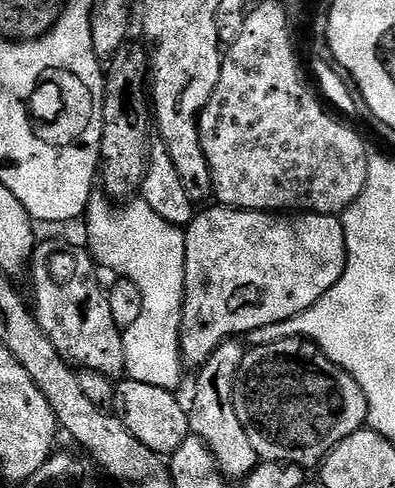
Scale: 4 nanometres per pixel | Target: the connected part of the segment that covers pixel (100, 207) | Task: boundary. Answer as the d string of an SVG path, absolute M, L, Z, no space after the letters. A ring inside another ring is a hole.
M105 194L91 196L84 213L85 243L95 265L102 267L103 264L116 275L131 280L134 283L133 291L140 294L140 315L122 333L125 375L136 382L177 389L184 371L178 335L186 293L186 237L183 229L177 228L172 222L164 222L164 218L160 218L160 214L156 214L156 210L152 210L152 206L145 204L141 198L123 203L126 205L122 212L117 212L110 204L113 204L111 197Z

